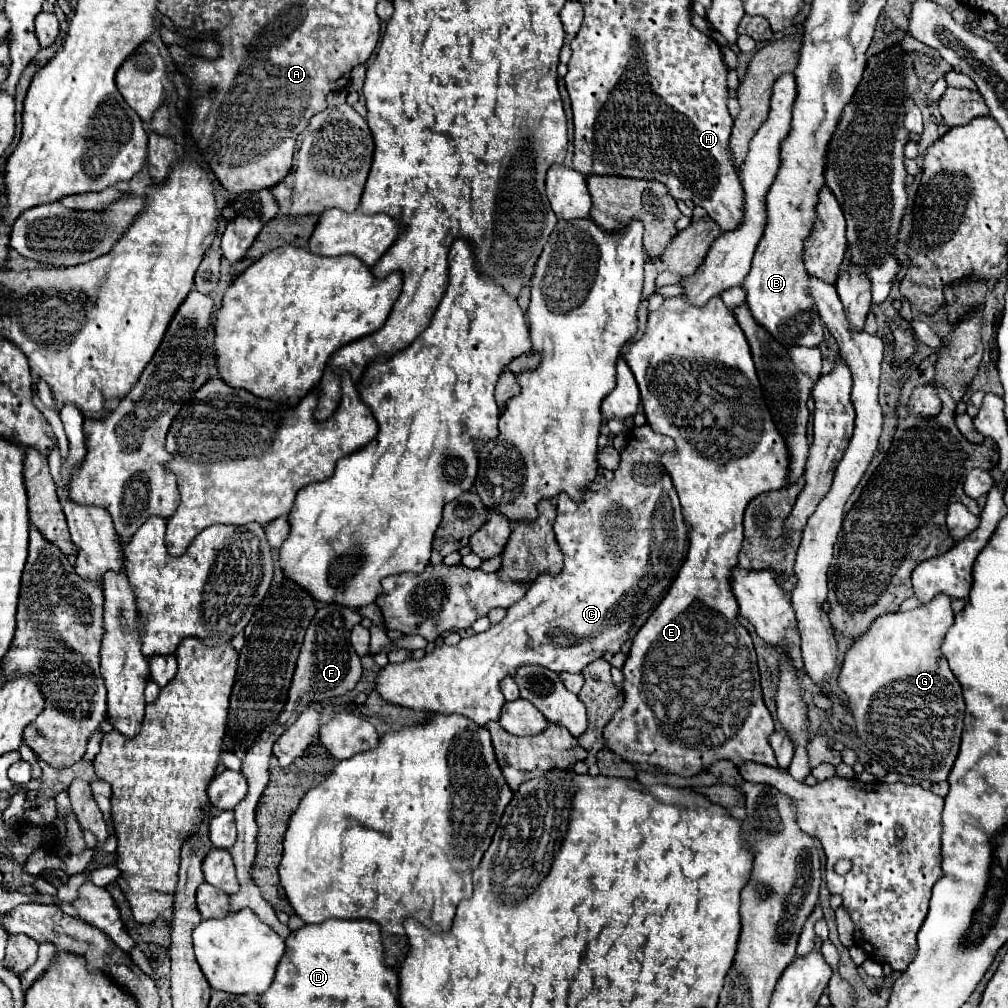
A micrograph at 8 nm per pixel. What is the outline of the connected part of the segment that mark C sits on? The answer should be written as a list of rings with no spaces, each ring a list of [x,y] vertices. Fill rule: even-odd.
[[[647,424],[643,428],[633,428],[627,436],[627,446],[625,450],[621,452],[621,464],[619,468],[615,470],[615,478],[611,482],[607,482],[605,488],[601,488],[599,492],[593,492],[593,490],[585,490],[583,492],[583,500],[575,502],[567,492],[561,492],[557,496],[557,518],[555,518],[555,524],[553,524],[553,530],[555,530],[555,538],[557,538],[557,544],[563,552],[563,570],[557,574],[557,576],[539,576],[529,592],[517,600],[513,606],[507,608],[507,614],[505,618],[499,622],[499,624],[493,624],[489,630],[481,632],[481,634],[473,634],[469,638],[461,638],[459,644],[453,644],[453,646],[437,646],[433,652],[425,654],[421,660],[405,660],[401,664],[387,664],[375,678],[375,688],[377,692],[391,704],[399,704],[399,706],[405,706],[405,708],[413,708],[413,710],[419,710],[419,712],[441,712],[441,714],[461,714],[469,720],[473,720],[475,724],[481,724],[485,726],[487,722],[491,720],[499,720],[499,714],[501,714],[501,706],[505,704],[505,698],[501,694],[501,688],[499,688],[499,682],[505,678],[505,676],[513,676],[521,666],[525,664],[539,664],[539,666],[545,666],[553,672],[571,672],[571,674],[581,674],[585,666],[589,666],[591,662],[595,662],[597,658],[601,658],[603,654],[615,654],[621,650],[623,642],[629,638],[629,630],[635,622],[635,618],[639,614],[647,614],[651,610],[657,608],[657,604],[661,602],[661,598],[667,594],[667,590],[671,588],[679,568],[681,568],[681,562],[685,558],[685,546],[687,546],[687,534],[689,534],[689,526],[685,524],[685,518],[683,518],[683,510],[681,510],[681,504],[679,504],[679,498],[677,498],[677,490],[673,486],[673,480],[669,476],[669,472],[659,464],[659,458],[662,454],[668,451],[675,450],[676,446],[673,444],[673,440],[669,440],[667,436],[661,436],[661,434],[655,434]]]

